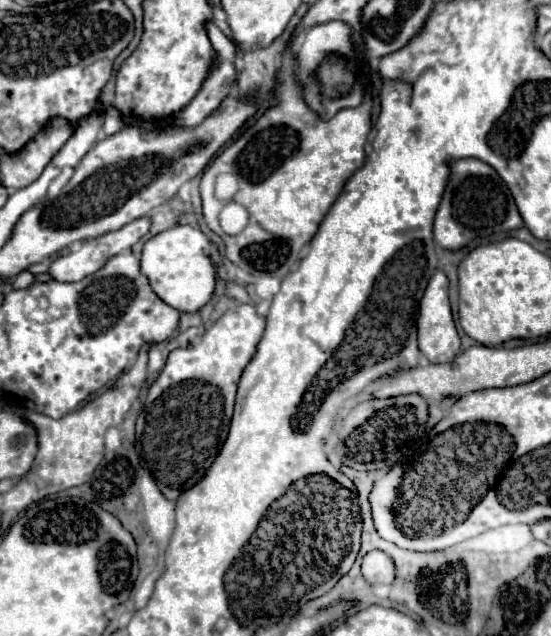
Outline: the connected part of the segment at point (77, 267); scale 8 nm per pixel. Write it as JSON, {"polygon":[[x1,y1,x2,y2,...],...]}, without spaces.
{"polygon":[[143,216,143,218,139,218,139,220,133,220,133,222,125,224,123,228,119,228,119,230,115,230,115,232,107,232,107,234,95,238,95,240,87,240,87,242,83,242,83,246,81,246,79,250,69,252,67,256,61,256,61,258,53,260,51,266,49,266,49,276,51,276,53,280,57,280,57,282,79,282,79,280,83,280,85,276,89,276,89,274,97,272,99,268,103,268,103,264,105,264,111,256,115,256,115,254,119,254,119,252,123,252,123,250,129,250,143,234,147,234,149,226,151,226,151,218]]}

